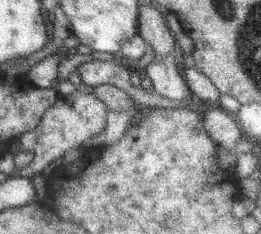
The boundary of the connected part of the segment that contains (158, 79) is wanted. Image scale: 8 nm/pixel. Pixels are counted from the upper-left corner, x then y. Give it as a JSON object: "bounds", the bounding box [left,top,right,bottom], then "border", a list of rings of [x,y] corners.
{"bounds":[145,53,191,100],"border":[[[172,53],[166,54],[162,61],[147,63],[145,71],[151,78],[153,89],[162,97],[180,100],[191,96],[187,82],[177,71]]]}

